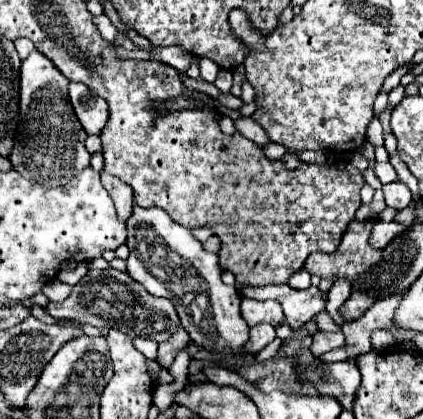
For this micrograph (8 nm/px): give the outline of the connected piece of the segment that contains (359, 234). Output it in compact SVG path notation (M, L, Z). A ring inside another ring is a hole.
M352 221L342 237L338 251L332 255L312 253L304 265L306 271L318 277L348 277L348 281L354 285L354 279L360 277L360 273L364 273L370 265L376 265L382 259L380 249L374 249L368 243L370 231L372 221Z

